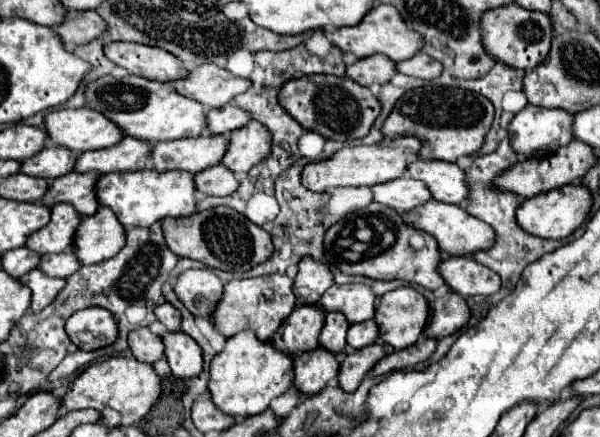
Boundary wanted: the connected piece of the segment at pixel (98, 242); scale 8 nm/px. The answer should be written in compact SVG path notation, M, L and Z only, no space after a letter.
M100 207L94 215L84 217L74 235L74 251L82 265L94 265L114 257L126 241L126 229L116 221L112 209Z

